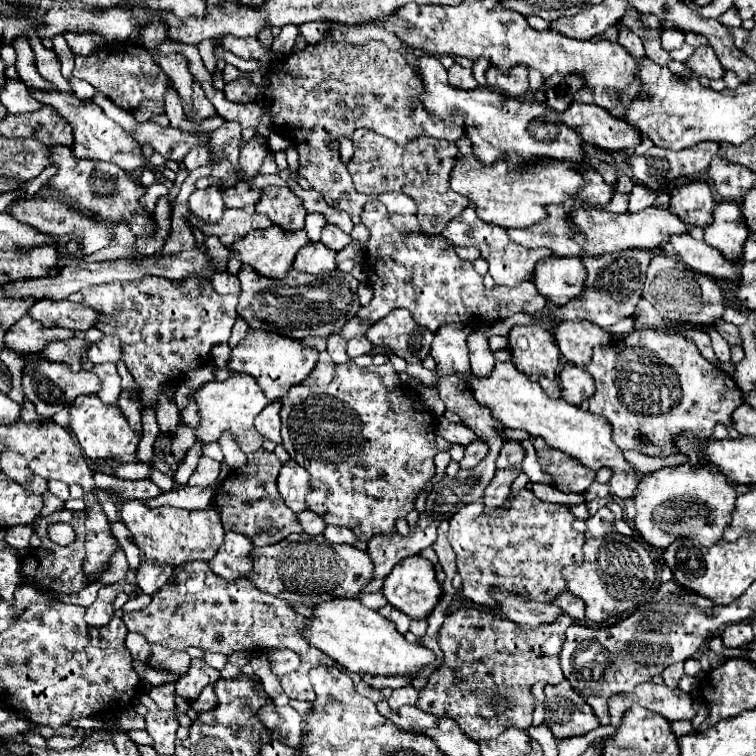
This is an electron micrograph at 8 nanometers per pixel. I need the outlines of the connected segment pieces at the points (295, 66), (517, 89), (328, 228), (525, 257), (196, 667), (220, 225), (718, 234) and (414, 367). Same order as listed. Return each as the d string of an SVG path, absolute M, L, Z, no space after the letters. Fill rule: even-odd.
M322 40L306 44L304 50L294 50L286 58L280 58L272 66L272 124L274 128L290 128L288 134L298 144L300 170L298 174L310 182L314 190L320 190L326 204L360 216L366 196L354 190L352 178L346 166L340 162L340 154L330 150L330 140L340 136L352 138L356 128L374 130L396 144L408 144L408 140L420 136L458 140L464 136L464 116L454 112L452 118L438 118L428 112L418 100L420 78L408 66L400 52L390 52L380 42L348 44L336 40ZM360 108L362 116L356 118L354 110Z
M522 64L512 68L508 74L502 74L498 68L490 66L486 72L486 82L490 88L504 92L504 96L508 98L520 98L530 90L528 68L524 68Z
M326 224L324 226L324 232L322 232L322 238L320 238L322 244L326 244L328 248L336 248L336 250L342 250L344 246L348 246L352 242L350 236L346 236L338 226L334 224Z
M468 206L458 218L454 218L442 232L442 236L454 244L454 246L474 246L482 252L482 258L488 262L490 266L490 276L496 280L496 284L506 284L506 286L512 286L512 284L518 284L520 280L528 278L534 270L534 264L546 256L550 256L552 252L548 252L548 248L538 248L538 250L532 250L532 248L524 248L524 246L518 246L514 244L508 234L504 232L504 228L500 226L492 226L484 220L480 220L476 216L476 210L472 206Z
M196 658L190 662L190 670L182 674L180 680L176 682L176 694L180 694L186 700L192 700L202 692L202 688L214 684L218 678L220 678L218 670L210 668L204 660Z
M224 210L224 216L214 224L204 224L194 214L190 214L188 220L192 226L198 226L206 236L210 236L210 234L218 236L224 246L234 244L242 236L248 236L248 232L252 232L252 230L272 226L272 220L268 216L248 214L244 210Z
M720 202L712 212L712 224L704 228L704 242L720 250L728 260L742 256L742 244L748 236L742 212L736 202Z
M396 308L396 310L392 310L386 318L378 320L378 322L366 332L366 336L368 336L368 340L370 340L374 346L378 346L378 344L386 344L386 346L390 346L390 348L394 350L396 356L406 358L406 360L408 360L406 374L420 378L422 384L428 386L428 388L436 388L436 384L438 384L438 376L436 376L436 374L428 374L428 370L424 370L424 368L420 366L422 360L430 354L430 344L432 344L434 334L432 334L428 328L416 324L416 320L412 318L412 314L410 314L406 308Z

